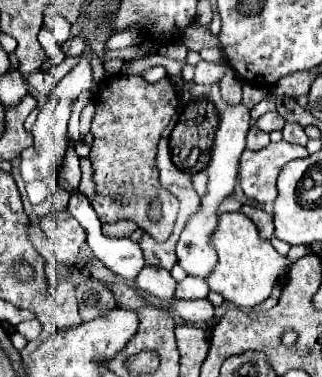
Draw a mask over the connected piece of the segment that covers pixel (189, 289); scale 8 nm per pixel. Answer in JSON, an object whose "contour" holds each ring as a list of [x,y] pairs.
{"contour":[[[186,276],[182,282],[178,282],[174,298],[178,298],[178,300],[196,300],[196,298],[206,298],[206,294],[208,294],[206,280],[200,280],[196,276]]]}

